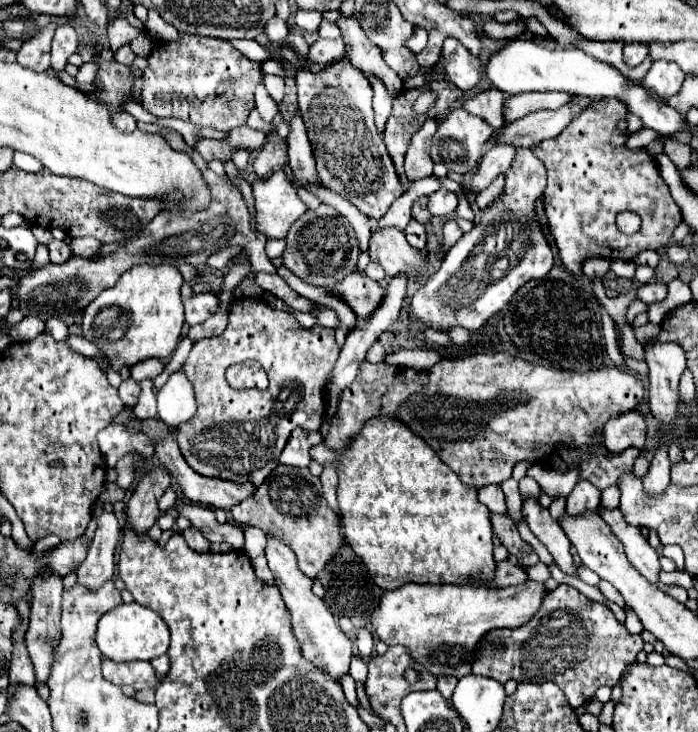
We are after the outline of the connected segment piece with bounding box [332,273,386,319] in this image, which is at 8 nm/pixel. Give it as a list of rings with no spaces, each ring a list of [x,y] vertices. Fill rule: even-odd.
[[[350,273],[344,281],[340,281],[338,287],[332,289],[346,299],[346,303],[352,307],[358,319],[370,317],[380,307],[386,295],[386,289],[380,287],[374,279],[362,277],[358,273]]]

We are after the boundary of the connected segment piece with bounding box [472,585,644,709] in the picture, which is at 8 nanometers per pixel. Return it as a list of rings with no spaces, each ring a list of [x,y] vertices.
[[[560,585],[548,595],[548,601],[544,601],[544,605],[540,607],[540,613],[532,621],[528,621],[528,625],[522,625],[516,629],[492,629],[486,637],[480,639],[478,645],[480,647],[474,653],[474,663],[472,663],[474,675],[492,677],[500,683],[506,683],[508,679],[514,679],[516,683],[554,681],[556,685],[560,685],[560,689],[564,689],[568,703],[576,709],[584,705],[588,699],[592,699],[600,685],[614,687],[622,671],[630,663],[634,663],[638,651],[644,647],[644,641],[642,637],[630,635],[626,627],[616,621],[608,605],[590,601],[570,585]]]

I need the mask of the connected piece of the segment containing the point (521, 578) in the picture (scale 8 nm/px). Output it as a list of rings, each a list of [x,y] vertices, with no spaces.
[[[502,561],[496,565],[496,571],[494,571],[494,577],[492,577],[492,583],[498,585],[498,587],[508,587],[508,585],[520,585],[526,581],[526,571],[512,565],[510,561]]]

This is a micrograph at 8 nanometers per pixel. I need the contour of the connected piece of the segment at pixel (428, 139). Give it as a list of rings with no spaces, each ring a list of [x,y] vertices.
[[[426,119],[424,125],[420,127],[420,131],[414,133],[414,137],[412,137],[412,143],[410,143],[410,147],[406,151],[406,159],[404,159],[404,173],[410,183],[432,175],[434,163],[432,163],[430,148],[434,131],[436,131],[436,121]]]

